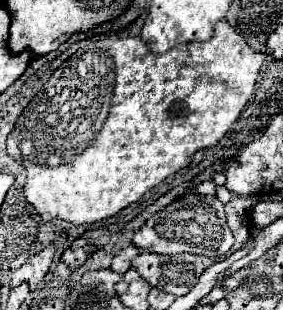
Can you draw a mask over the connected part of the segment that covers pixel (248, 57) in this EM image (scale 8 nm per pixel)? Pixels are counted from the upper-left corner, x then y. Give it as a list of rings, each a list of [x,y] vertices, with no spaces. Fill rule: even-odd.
[[[221,19],[209,41],[183,43],[163,55],[151,53],[141,37],[107,35],[107,49],[103,49],[103,57],[111,61],[111,73],[115,73],[115,77],[111,77],[111,85],[115,85],[115,93],[111,93],[111,113],[107,113],[107,121],[103,121],[99,141],[91,141],[91,145],[87,145],[87,149],[83,149],[71,165],[55,165],[55,169],[47,169],[47,165],[27,161],[27,169],[23,169],[25,177],[21,191],[43,219],[65,219],[75,225],[89,225],[107,219],[117,215],[129,203],[141,199],[165,177],[187,167],[197,149],[217,145],[229,131],[243,105],[251,99],[257,73],[267,55],[251,49],[237,29]]]

